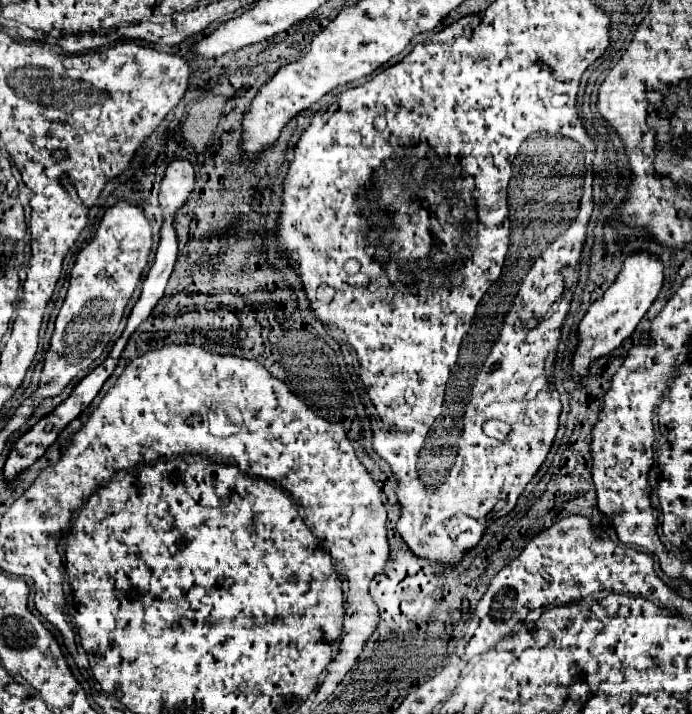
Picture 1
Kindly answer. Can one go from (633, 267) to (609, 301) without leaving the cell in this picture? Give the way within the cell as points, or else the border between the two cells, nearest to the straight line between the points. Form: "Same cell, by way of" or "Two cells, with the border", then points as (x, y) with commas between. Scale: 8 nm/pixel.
Same cell, by way of (626, 284)

